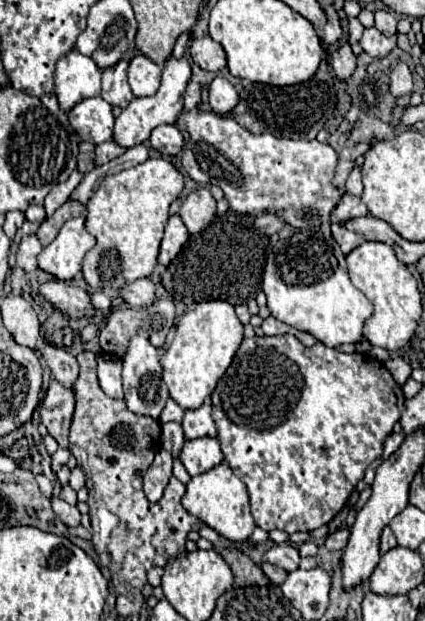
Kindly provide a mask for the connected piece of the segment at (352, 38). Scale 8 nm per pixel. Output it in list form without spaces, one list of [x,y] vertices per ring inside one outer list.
[[[349,18],[348,33],[349,43],[355,44],[360,41],[364,31],[363,25],[360,23],[358,18]]]

